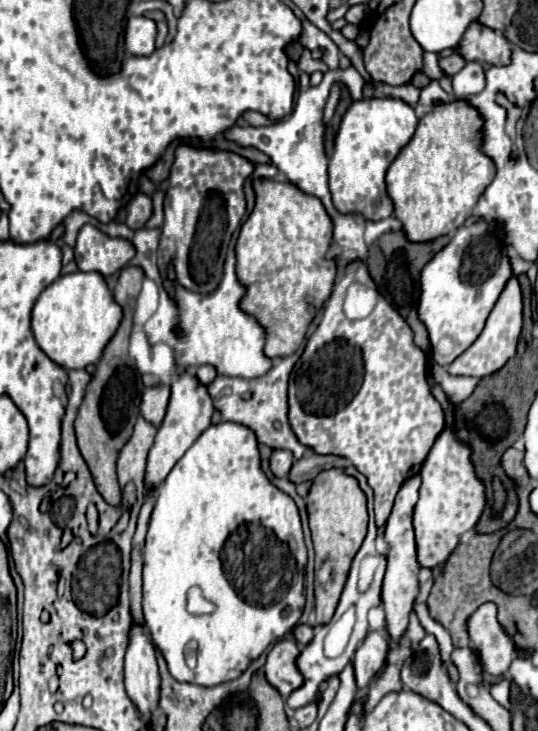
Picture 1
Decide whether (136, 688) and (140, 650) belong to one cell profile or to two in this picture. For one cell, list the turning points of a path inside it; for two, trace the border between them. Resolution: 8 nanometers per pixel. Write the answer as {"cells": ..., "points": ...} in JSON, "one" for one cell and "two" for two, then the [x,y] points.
{"cells":"one","points":[[134,681]]}

